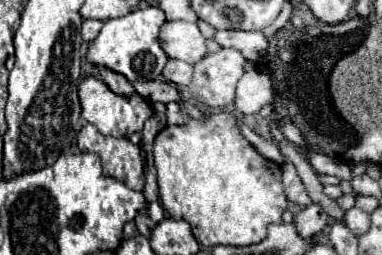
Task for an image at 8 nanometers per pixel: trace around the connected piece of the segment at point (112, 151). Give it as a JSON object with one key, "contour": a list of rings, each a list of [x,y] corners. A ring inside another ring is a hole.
{"contour":[[[87,123],[77,135],[77,147],[85,153],[97,153],[103,163],[103,175],[113,177],[133,191],[143,189],[143,161],[139,147],[129,139],[101,135],[95,125]]]}

